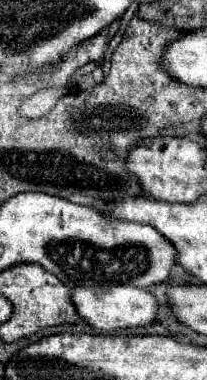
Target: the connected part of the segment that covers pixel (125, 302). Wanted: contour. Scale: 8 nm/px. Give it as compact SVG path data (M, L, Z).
M73 287L71 289L73 305L77 307L79 317L101 329L101 331L117 331L117 329L129 329L129 327L145 327L155 323L157 319L157 301L155 297L137 287Z

